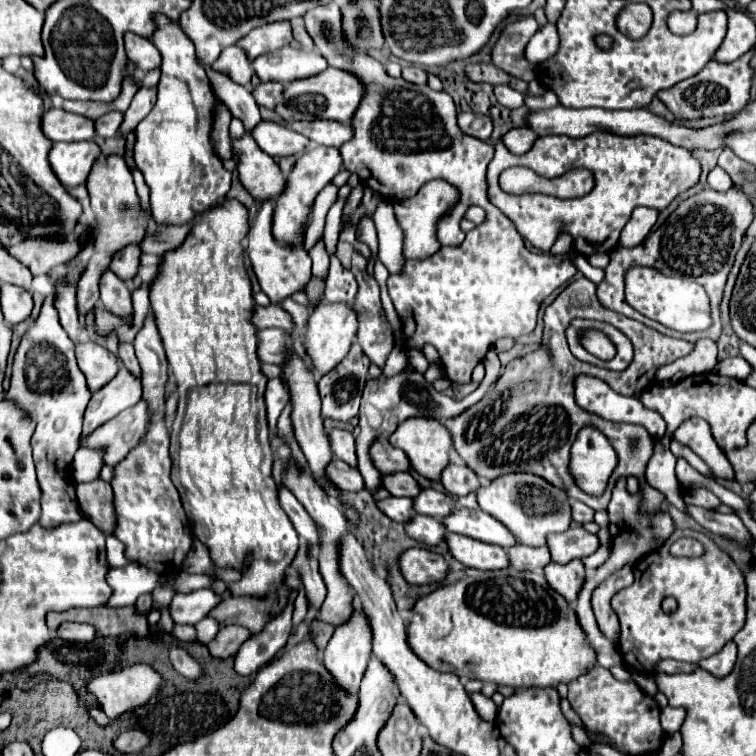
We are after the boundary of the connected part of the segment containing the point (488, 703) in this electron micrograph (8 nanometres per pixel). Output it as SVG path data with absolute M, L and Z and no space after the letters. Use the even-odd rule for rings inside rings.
M473 692L471 694L471 700L473 700L473 706L475 706L475 710L477 710L477 714L483 718L483 720L495 720L495 716L497 716L497 706L495 706L495 702L491 700L491 698L487 698L487 696L483 696L481 692Z

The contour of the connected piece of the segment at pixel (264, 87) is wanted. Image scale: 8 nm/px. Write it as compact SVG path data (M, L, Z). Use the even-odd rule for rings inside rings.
M261 82L253 90L253 96L255 96L259 106L273 110L277 106L277 100L283 96L283 90L285 90L285 86L281 82Z

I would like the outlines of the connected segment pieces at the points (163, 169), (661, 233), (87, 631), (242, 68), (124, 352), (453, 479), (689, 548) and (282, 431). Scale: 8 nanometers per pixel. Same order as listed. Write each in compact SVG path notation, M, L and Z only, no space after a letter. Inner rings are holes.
M167 24L151 40L153 44L157 44L163 56L161 80L157 86L157 104L135 128L135 134L137 134L135 162L145 176L145 182L151 188L151 210L155 220L159 224L185 224L195 218L195 212L203 212L211 204L217 204L219 200L225 198L225 194L231 188L231 172L223 168L223 162L215 154L211 144L215 96L203 66L197 62L193 42L181 32L179 24Z
M707 188L707 190L691 196L689 200L681 202L679 208L669 216L669 220L659 230L655 230L643 244L639 244L631 250L617 246L611 252L611 262L605 268L605 278L597 286L599 302L613 312L619 312L619 314L625 314L627 318L639 320L645 326L651 326L653 330L659 330L661 334L667 334L673 338L685 338L689 342L695 342L699 338L717 340L721 336L719 304L723 300L723 288L725 288L727 276L731 272L735 254L739 252L743 236L751 222L753 222L753 208L749 208L749 204L745 204L745 200L741 200L741 192L737 192L733 188L727 192L715 192L715 190ZM631 266L655 266L657 270L661 270L667 276L681 276L681 278L689 278L697 284L703 284L711 298L713 326L705 332L683 334L683 332L669 330L663 324L649 320L647 316L643 316L631 308L625 300L625 274ZM721 266L725 266L725 268L721 268Z
M75 622L75 624L63 624L57 630L57 636L63 640L77 640L77 642L93 642L99 632L93 624L85 624L85 622Z
M237 46L225 48L221 52L221 56L213 62L213 68L233 76L233 80L237 80L237 84L249 84L251 76L253 76L253 68L250 66L247 52Z
M121 344L119 346L119 358L123 360L125 368L129 372L133 372L133 376L141 376L141 366L139 366L139 360L135 356L135 350L133 350L133 344Z
M453 462L441 472L441 484L455 498L467 496L469 492L475 492L479 488L477 474L469 466L459 466Z
M679 538L671 546L671 552L673 556L701 556L705 550L703 550L703 544L693 538Z
M288 402L278 419L277 433L278 436L291 448L292 455L297 464L299 464L301 470L304 470L307 467L307 462L293 434L292 421L290 417L291 408L291 402Z

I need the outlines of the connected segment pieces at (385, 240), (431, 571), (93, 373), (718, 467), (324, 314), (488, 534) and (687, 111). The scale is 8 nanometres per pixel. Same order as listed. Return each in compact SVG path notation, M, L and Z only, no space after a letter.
M381 202L377 206L377 216L373 216L378 236L378 258L387 266L389 274L401 274L403 256L403 230L393 216L393 204Z
M409 548L401 554L401 572L411 584L433 584L447 578L449 562L427 548Z
M87 324L75 344L75 356L77 356L79 370L87 380L89 392L97 392L119 372L117 356L107 348L99 346L99 340L93 340L93 334L87 328Z
M687 420L685 424L681 424L681 428L677 428L673 438L683 442L699 458L703 458L717 478L731 478L729 460L725 458L721 448L717 448L717 442L713 440L709 424L705 424L705 420Z
M321 302L315 306L311 318L309 318L309 330L305 348L311 358L311 362L319 368L321 374L329 372L329 368L335 368L343 356L347 356L353 338L357 334L357 312L353 310L353 304L347 302Z
M459 508L443 522L445 522L447 532L457 532L457 534L481 540L481 542L497 544L497 546L503 546L505 550L517 544L517 538L499 520L495 520L483 510Z
M753 48L745 52L741 58L733 62L710 61L700 72L677 82L675 86L667 90L659 90L657 98L671 110L677 122L681 120L699 120L699 118L717 118L725 116L731 112L739 112L747 106L751 98L751 82L755 70L751 68L751 58L753 58Z

